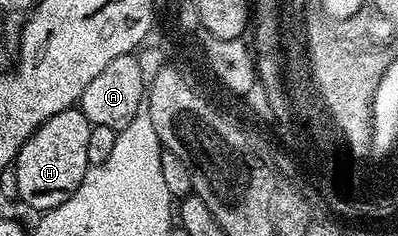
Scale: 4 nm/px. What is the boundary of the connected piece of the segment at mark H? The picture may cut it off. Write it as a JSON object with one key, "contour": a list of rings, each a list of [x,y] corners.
{"contour":[[[78,107],[58,111],[58,115],[46,119],[46,123],[42,123],[42,127],[38,127],[34,135],[26,139],[16,156],[16,197],[24,200],[30,208],[40,209],[39,211],[47,211],[66,203],[66,199],[74,195],[78,183],[82,183],[88,170],[86,146],[92,126],[92,122],[86,119],[86,115]]]}

